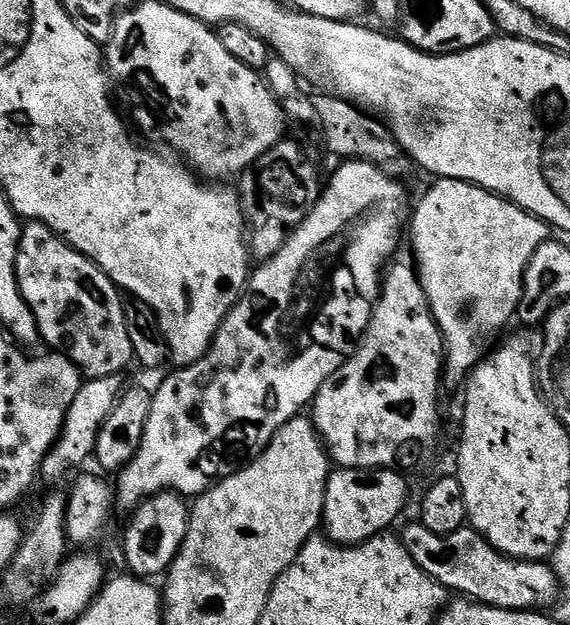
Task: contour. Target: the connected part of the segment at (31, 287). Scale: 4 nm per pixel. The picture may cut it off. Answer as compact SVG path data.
M28 222L21 229L16 275L22 296L34 312L35 329L40 329L48 345L45 347L64 354L85 379L120 374L128 365L133 365L130 336L126 332L126 316L122 312L124 298L121 291L86 255L78 253L51 228L40 222Z

